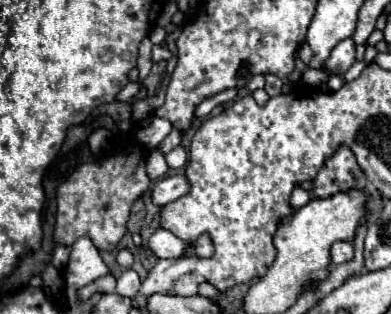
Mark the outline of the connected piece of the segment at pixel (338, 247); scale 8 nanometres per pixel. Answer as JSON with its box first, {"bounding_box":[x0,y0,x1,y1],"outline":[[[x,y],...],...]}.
{"bounding_box":[332,242,354,264],"outline":[[[336,242],[332,246],[332,264],[344,264],[354,258],[352,242]]]}

